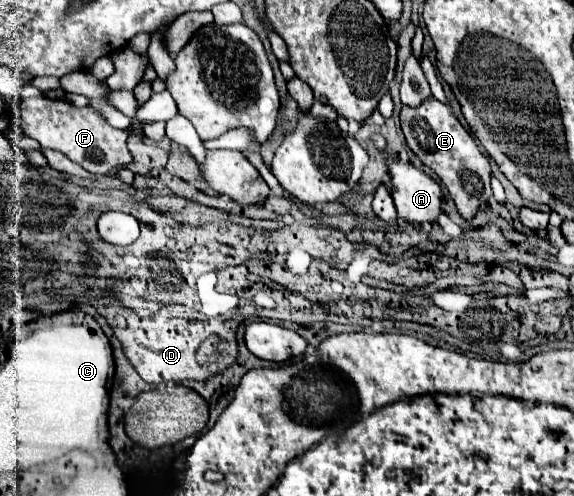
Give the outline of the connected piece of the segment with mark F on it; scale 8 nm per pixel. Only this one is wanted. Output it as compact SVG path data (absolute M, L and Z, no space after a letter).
M44 96L26 98L18 106L20 110L20 130L38 140L42 148L58 150L68 156L72 162L80 164L84 170L92 174L108 174L116 168L124 168L132 164L132 154L126 148L128 130L112 128L102 116L98 116L90 106L74 108L64 100L50 100Z

